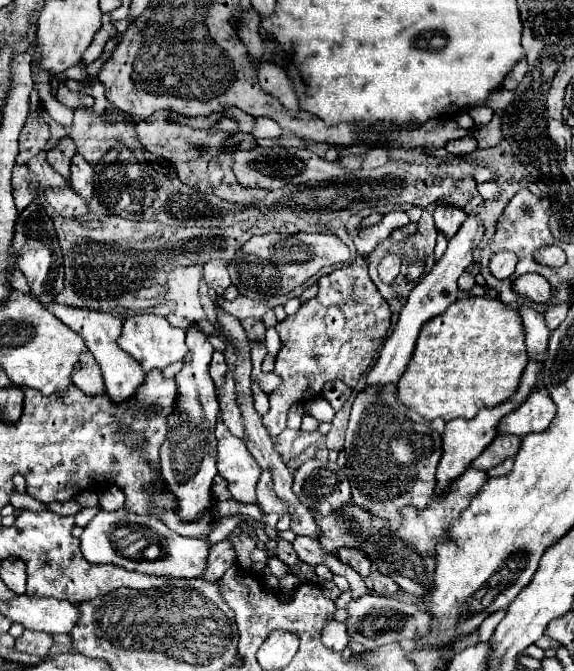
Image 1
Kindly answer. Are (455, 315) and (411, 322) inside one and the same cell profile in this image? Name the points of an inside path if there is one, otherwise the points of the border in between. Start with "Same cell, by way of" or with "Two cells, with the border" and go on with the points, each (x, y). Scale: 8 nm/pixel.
Two cells, with the border (396, 386), (409, 366), (421, 327), (433, 317), (444, 313), (447, 307), (450, 307), (451, 303), (454, 303), (460, 296)

